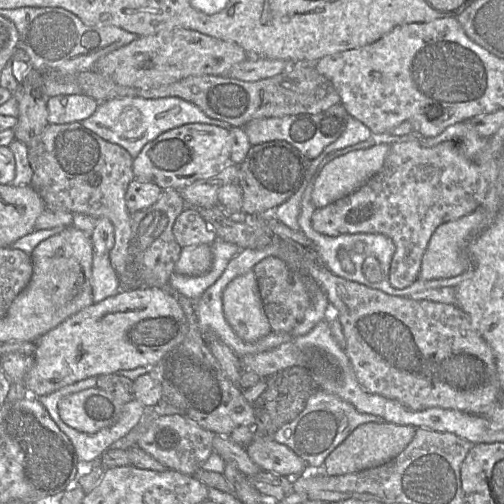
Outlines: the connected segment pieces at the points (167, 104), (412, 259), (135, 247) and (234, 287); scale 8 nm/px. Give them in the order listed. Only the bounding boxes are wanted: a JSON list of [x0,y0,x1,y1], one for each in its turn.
[[78,97,232,158],[311,139,488,288],[118,190,186,292],[223,270,271,342]]

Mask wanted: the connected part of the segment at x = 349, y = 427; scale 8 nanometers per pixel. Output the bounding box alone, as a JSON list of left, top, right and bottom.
[274,391,385,470]

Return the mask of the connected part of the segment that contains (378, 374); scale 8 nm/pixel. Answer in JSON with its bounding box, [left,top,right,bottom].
[311,264,502,416]

